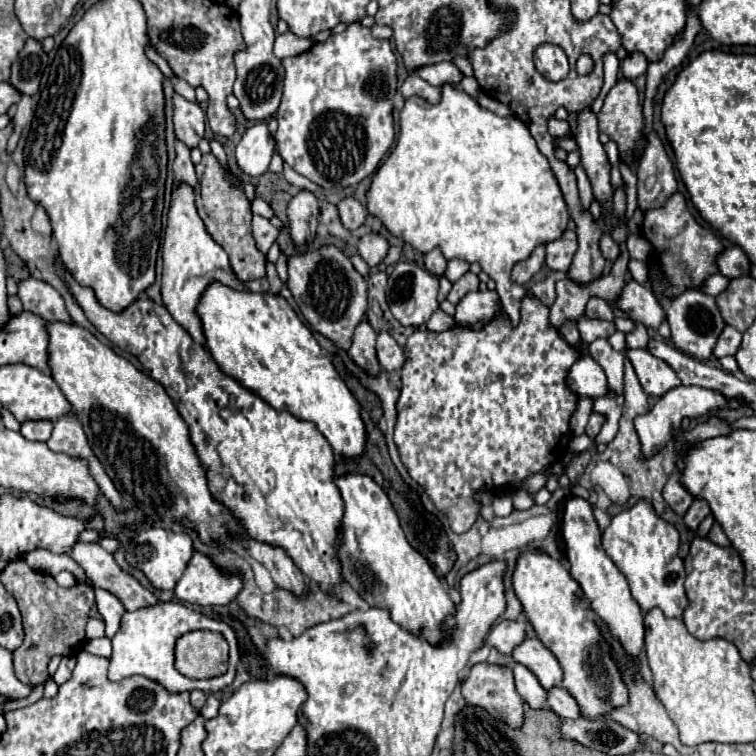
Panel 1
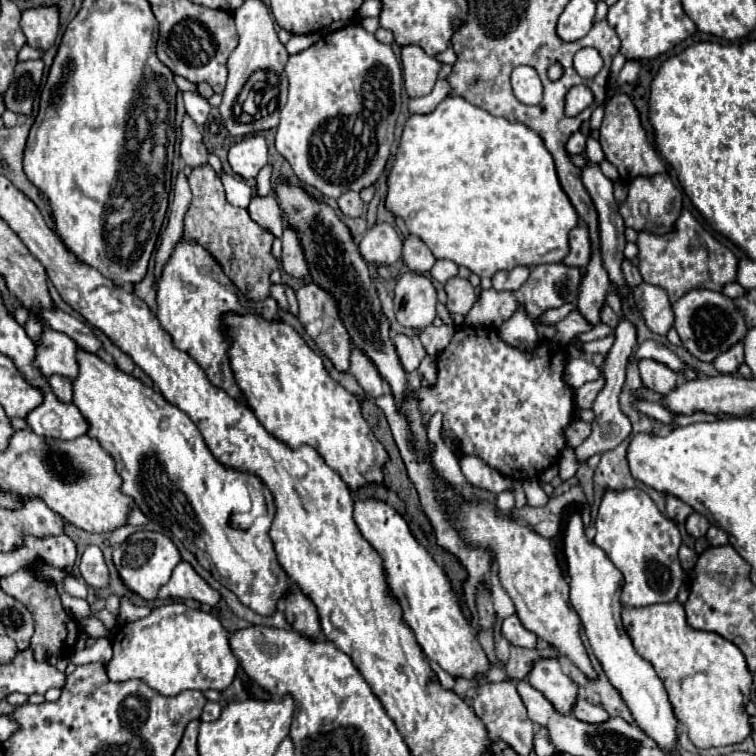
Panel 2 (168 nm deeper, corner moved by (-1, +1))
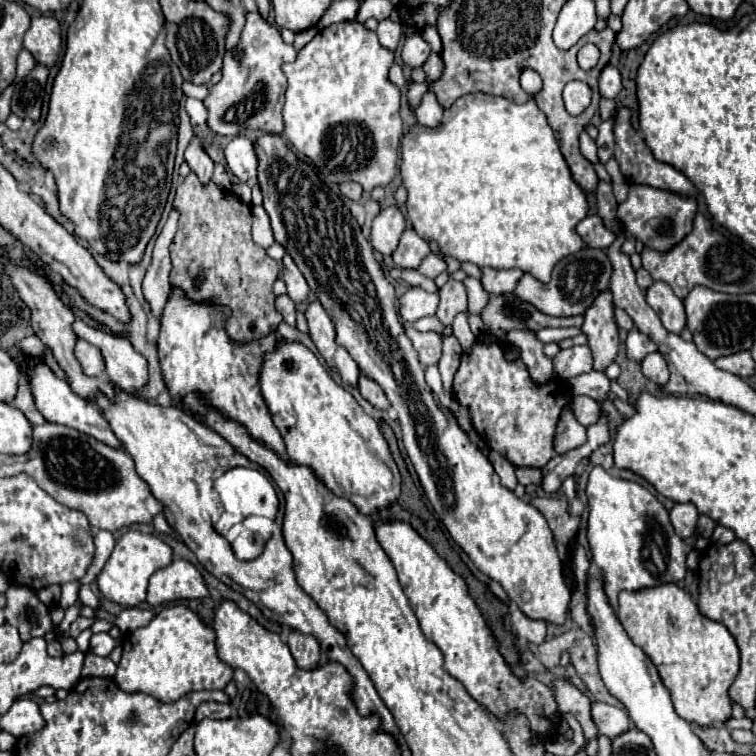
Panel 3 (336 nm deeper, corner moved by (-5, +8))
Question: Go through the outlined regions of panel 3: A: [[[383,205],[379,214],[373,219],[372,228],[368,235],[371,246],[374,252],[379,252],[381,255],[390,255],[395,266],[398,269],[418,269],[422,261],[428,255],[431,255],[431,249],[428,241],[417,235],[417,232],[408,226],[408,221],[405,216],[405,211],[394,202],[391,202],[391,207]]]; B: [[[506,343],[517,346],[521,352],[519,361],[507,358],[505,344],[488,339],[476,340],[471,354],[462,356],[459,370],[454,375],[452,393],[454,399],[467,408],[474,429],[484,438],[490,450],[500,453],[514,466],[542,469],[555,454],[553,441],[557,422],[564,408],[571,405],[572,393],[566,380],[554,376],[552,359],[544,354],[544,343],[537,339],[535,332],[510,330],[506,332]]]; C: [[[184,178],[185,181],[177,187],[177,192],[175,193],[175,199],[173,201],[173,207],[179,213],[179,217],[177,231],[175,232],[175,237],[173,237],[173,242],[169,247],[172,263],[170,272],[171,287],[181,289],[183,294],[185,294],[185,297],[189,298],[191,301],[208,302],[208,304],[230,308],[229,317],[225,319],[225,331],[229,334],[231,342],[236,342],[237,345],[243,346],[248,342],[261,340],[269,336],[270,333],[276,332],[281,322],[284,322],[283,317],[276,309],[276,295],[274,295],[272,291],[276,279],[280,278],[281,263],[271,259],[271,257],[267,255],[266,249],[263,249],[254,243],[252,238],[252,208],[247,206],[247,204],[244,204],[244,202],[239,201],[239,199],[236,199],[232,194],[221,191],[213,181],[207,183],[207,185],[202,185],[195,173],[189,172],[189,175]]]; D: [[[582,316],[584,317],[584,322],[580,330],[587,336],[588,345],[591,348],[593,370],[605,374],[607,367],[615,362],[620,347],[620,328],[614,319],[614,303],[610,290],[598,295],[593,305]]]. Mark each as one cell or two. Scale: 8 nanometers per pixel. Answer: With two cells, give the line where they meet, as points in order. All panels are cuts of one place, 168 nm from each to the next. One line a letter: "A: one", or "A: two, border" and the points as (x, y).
A: two, border (408, 226), (400, 234), (398, 242), (390, 255)
B: two, border (519, 360), (523, 362), (528, 375), (536, 384), (546, 382), (554, 377)
C: one
D: one

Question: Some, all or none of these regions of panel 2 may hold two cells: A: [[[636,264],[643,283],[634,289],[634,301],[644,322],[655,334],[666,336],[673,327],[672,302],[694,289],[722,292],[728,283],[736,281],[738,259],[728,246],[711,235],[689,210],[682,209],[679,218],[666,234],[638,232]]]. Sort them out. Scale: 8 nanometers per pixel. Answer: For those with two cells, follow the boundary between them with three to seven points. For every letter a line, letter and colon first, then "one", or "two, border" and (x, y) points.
A: two, border (643, 282), (658, 285), (671, 302)

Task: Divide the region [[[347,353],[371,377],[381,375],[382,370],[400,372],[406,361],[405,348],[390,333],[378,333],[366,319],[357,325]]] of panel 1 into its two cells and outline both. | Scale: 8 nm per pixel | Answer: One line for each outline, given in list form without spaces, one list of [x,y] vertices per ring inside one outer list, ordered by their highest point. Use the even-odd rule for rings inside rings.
[[[363,319],[354,331],[352,344],[347,352],[354,364],[371,377],[382,374],[376,349],[377,334],[377,330]]]
[[[379,332],[377,334],[376,349],[382,370],[387,371],[387,373],[400,372],[406,361],[405,348],[400,347],[390,333]]]

